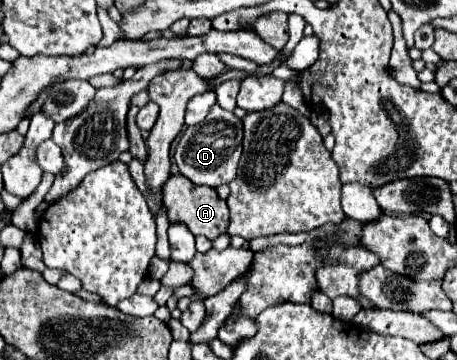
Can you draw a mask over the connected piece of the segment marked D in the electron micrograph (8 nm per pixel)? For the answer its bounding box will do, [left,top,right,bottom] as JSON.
[175,103,243,187]

